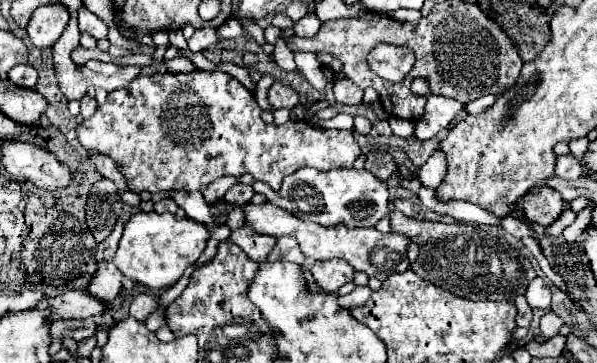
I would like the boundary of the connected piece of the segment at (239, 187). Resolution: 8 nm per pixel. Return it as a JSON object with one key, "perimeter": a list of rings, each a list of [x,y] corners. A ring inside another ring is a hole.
{"perimeter":[[[238,182],[236,186],[232,186],[232,188],[224,194],[224,200],[226,200],[228,204],[246,204],[252,196],[254,196],[252,186]]]}

